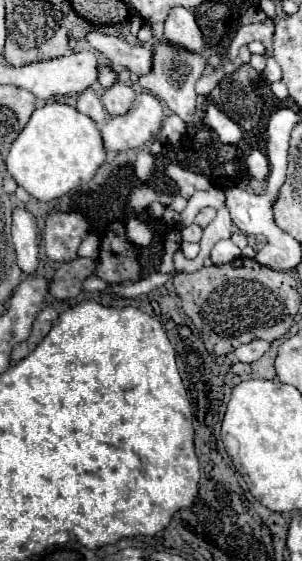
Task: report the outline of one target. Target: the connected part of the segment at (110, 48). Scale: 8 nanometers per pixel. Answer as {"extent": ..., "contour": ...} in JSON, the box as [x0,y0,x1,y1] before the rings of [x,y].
{"extent":[88,30,154,76],"contour":[[[96,30],[92,34],[88,34],[88,42],[94,50],[102,52],[118,68],[128,68],[136,76],[144,76],[144,74],[152,72],[154,52],[148,42],[130,46],[126,40],[122,40],[118,36],[102,34]]]}

